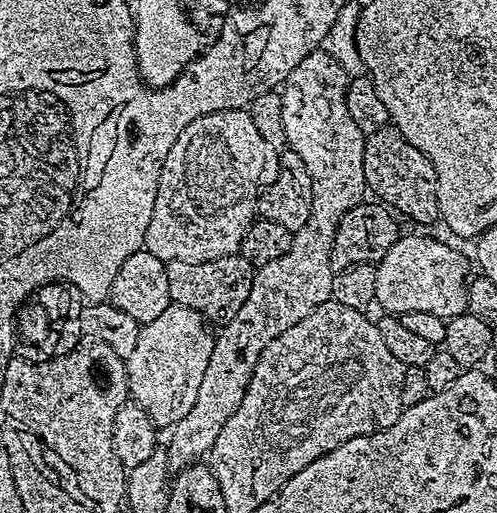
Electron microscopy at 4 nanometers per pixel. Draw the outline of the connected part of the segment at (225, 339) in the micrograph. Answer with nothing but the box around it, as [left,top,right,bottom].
[167,49,367,470]

